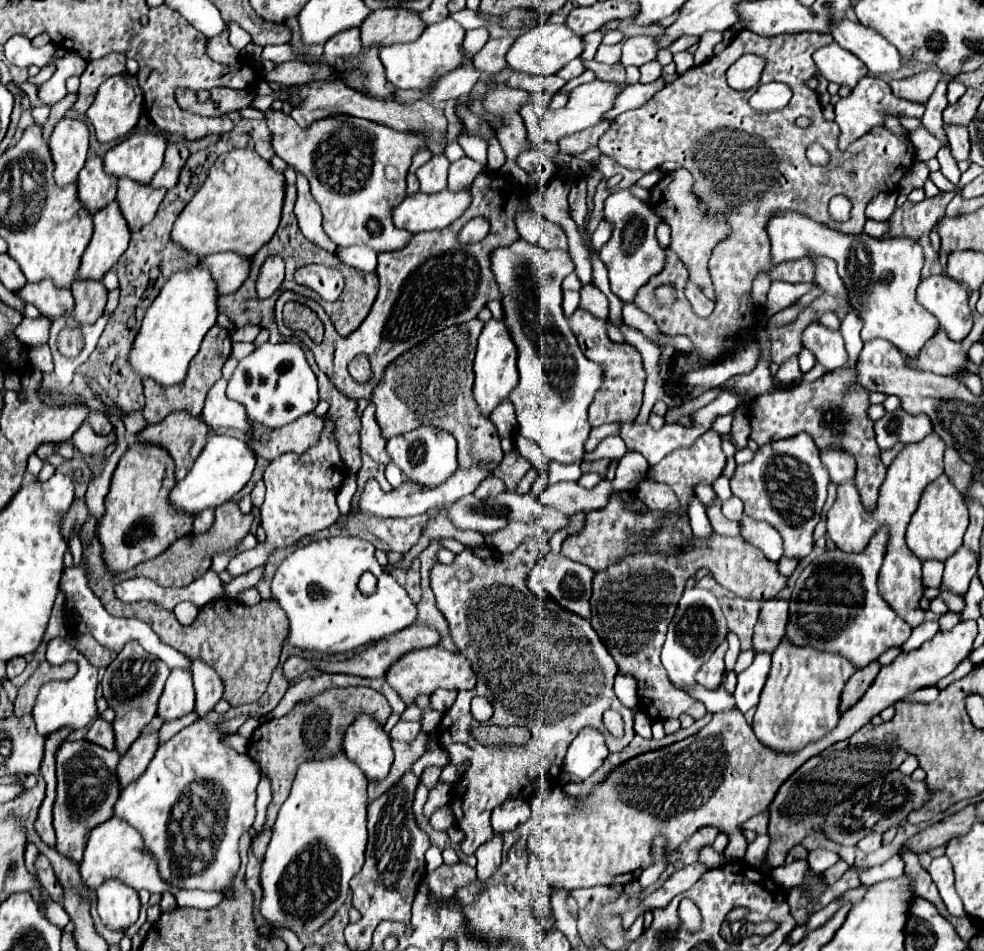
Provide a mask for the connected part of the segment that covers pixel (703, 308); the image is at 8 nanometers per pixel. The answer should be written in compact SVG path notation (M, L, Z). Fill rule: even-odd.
M693 281L687 283L685 295L687 295L693 311L695 311L699 317L709 317L709 315L711 315L711 311L713 311L713 301L707 299L707 297L703 295L703 291L699 291L699 287L695 287Z

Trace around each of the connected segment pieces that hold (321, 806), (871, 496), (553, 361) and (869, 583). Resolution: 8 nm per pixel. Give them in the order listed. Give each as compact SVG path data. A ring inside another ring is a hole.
M339 753L331 759L309 761L297 769L293 789L287 801L277 813L277 821L271 829L271 841L267 845L265 859L261 863L261 889L263 897L259 903L259 913L273 925L283 925L297 935L311 935L319 931L345 903L351 877L363 867L365 843L367 843L367 779L347 759Z
M839 367L833 373L825 373L815 385L797 385L791 389L775 389L773 393L759 395L751 405L751 439L757 445L809 433L819 449L841 447L857 461L855 487L859 491L863 507L875 509L879 487L885 479L887 467L881 463L881 449L875 443L873 421L867 415L869 391L855 387L855 367Z
M517 239L507 247L499 247L491 253L491 271L503 295L503 323L507 325L513 343L517 345L517 369L519 369L519 385L511 393L511 403L515 405L519 435L539 445L539 449L551 461L559 463L575 463L585 455L585 441L591 433L591 423L587 417L587 409L591 399L603 385L603 369L587 359L569 329L567 317L561 309L561 283L573 271L573 263L567 251L543 251L539 245L531 245L525 239Z
M879 529L859 555L823 553L799 575L791 601L785 639L799 647L837 653L849 659L857 669L879 659L891 647L901 647L911 627L891 611L891 605L877 593L877 573L885 555L887 529Z

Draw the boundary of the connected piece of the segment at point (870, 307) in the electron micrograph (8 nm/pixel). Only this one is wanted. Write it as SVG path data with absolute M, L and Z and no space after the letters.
M793 211L773 215L767 225L767 233L771 239L771 255L775 263L781 263L785 259L799 259L807 255L807 251L811 251L813 255L835 259L839 277L849 291L849 303L865 321L861 331L863 341L881 337L891 341L905 355L915 357L925 341L937 331L937 319L927 313L927 309L915 299L915 289L921 281L923 249L913 239L875 239L867 233L845 235Z

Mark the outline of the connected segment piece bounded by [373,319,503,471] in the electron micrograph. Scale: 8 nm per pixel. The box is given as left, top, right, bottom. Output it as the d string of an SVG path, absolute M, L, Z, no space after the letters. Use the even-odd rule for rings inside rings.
M471 319L463 325L447 327L425 343L419 343L411 351L397 357L383 375L383 381L375 387L373 403L377 407L379 427L385 439L401 433L409 433L423 423L431 423L439 429L453 431L461 437L461 453L457 455L459 467L471 467L487 463L491 471L501 463L503 451L499 445L499 435L495 425L481 415L473 399L473 357L477 347L477 337L483 329L483 321ZM469 415L477 415L477 427L469 423Z

